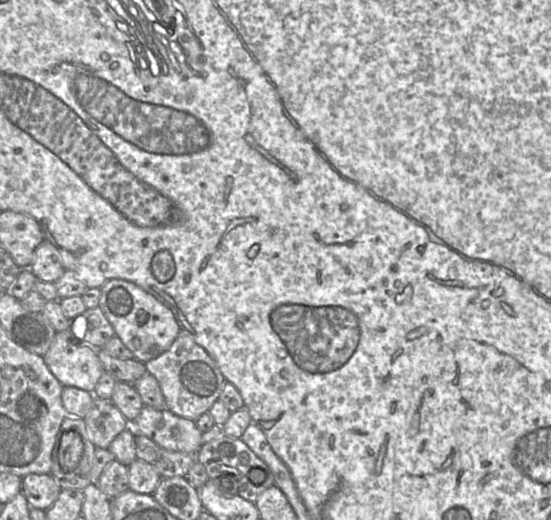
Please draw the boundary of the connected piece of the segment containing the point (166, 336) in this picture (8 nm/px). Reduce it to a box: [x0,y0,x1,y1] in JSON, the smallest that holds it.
[99,279,180,363]

